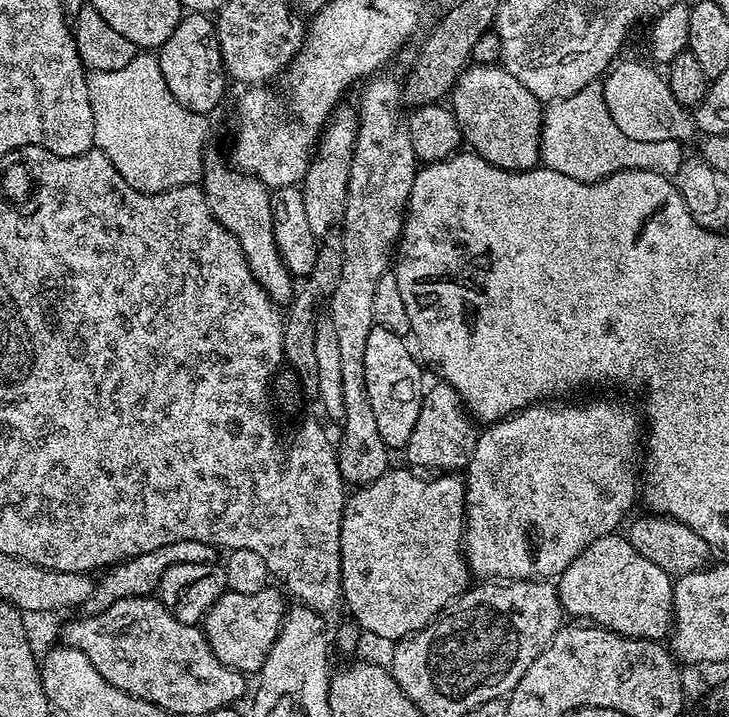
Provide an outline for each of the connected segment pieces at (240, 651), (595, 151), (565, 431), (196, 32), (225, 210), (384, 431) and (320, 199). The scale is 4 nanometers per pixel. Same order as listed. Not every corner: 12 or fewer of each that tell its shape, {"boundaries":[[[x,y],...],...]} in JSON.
{"boundaries":[[[227,591],[202,621],[233,672],[259,673],[280,633],[286,596]],[[596,82],[553,100],[543,167],[592,184],[624,168],[675,174],[674,141],[626,138]],[[541,402],[466,469],[480,578],[559,578],[638,500],[642,416]],[[181,15],[160,45],[178,103],[212,114],[226,81],[215,23]],[[205,151],[202,187],[262,290],[294,295],[256,176]],[[370,330],[366,394],[389,450],[406,448],[425,369],[394,330]],[[359,119],[325,125],[300,189],[310,230],[342,221]]]}

